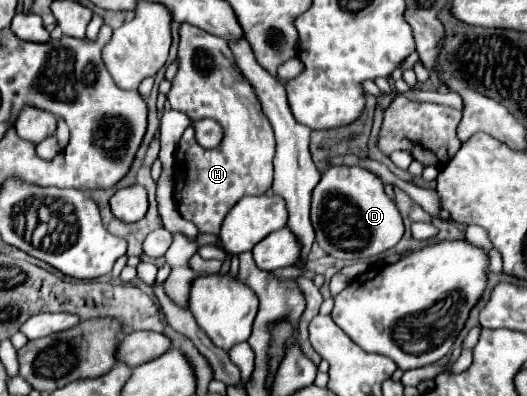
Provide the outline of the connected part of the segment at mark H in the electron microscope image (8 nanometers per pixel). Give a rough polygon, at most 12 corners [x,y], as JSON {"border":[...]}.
{"border":[[180,26],[172,110],[224,138],[174,154],[178,212],[202,234],[273,183],[276,140],[228,42]]}

